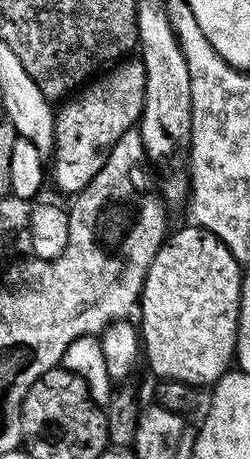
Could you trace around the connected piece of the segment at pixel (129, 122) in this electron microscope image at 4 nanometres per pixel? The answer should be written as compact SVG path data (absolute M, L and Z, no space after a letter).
M140 60L121 61L107 72L93 77L75 96L55 111L56 159L50 164L50 174L56 177L56 186L67 196L80 193L106 164L115 142L139 123L146 96L146 68Z

